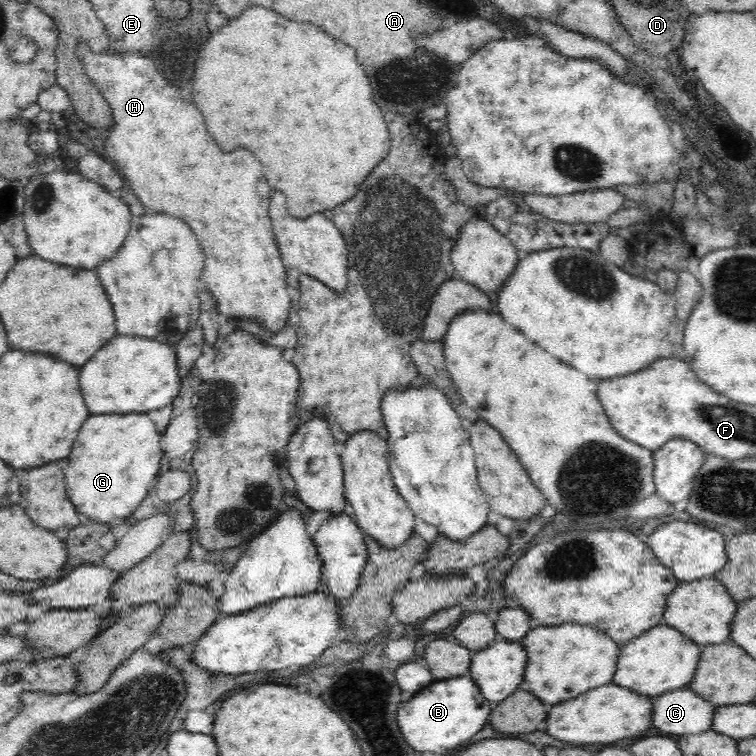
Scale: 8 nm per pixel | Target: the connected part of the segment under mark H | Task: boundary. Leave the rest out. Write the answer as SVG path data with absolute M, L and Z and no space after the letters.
M82 39L77 42L75 49L86 75L94 81L111 109L113 125L104 130L97 141L98 145L103 148L108 159L114 160L115 168L130 182L131 190L136 192L135 195L144 206L162 214L184 218L184 222L196 232L206 254L202 280L208 284L206 288L218 300L219 312L228 318L256 319L270 332L280 330L288 320L292 305L284 263L280 258L274 230L270 226L268 202L272 188L266 182L264 166L246 148L224 152L208 134L204 118L196 104L188 104L182 98L180 88L174 88L172 82L158 70L154 58L142 60L142 53L138 52L110 53L110 50L106 50L102 54L94 53Z

